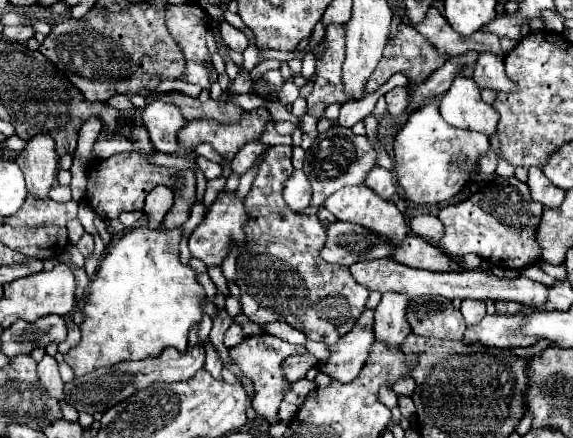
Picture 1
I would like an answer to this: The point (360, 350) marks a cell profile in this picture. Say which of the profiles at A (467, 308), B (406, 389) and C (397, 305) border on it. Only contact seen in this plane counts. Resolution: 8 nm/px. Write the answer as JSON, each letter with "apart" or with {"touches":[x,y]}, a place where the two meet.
{"A":"apart","B":"apart","C":{"touches":[373,325]}}

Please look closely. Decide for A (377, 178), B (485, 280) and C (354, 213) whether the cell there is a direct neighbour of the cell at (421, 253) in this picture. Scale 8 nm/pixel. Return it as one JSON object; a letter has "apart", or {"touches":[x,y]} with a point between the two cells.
{"A":"apart","B":{"touches":[421,269]},"C":{"touches":[404,239]}}

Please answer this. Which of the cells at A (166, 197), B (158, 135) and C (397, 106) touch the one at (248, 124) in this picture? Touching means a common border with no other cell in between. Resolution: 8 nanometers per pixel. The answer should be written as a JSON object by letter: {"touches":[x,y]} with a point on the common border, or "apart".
{"A":"apart","B":{"touches":[177,135]},"C":"apart"}

